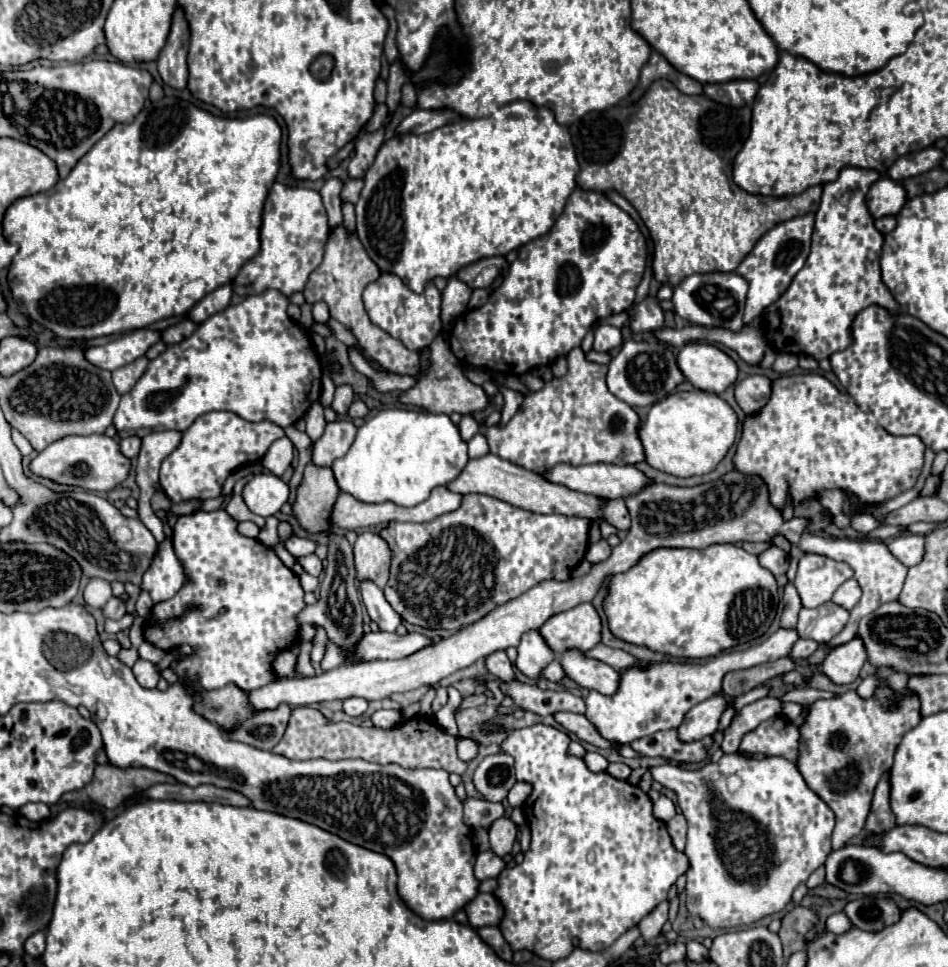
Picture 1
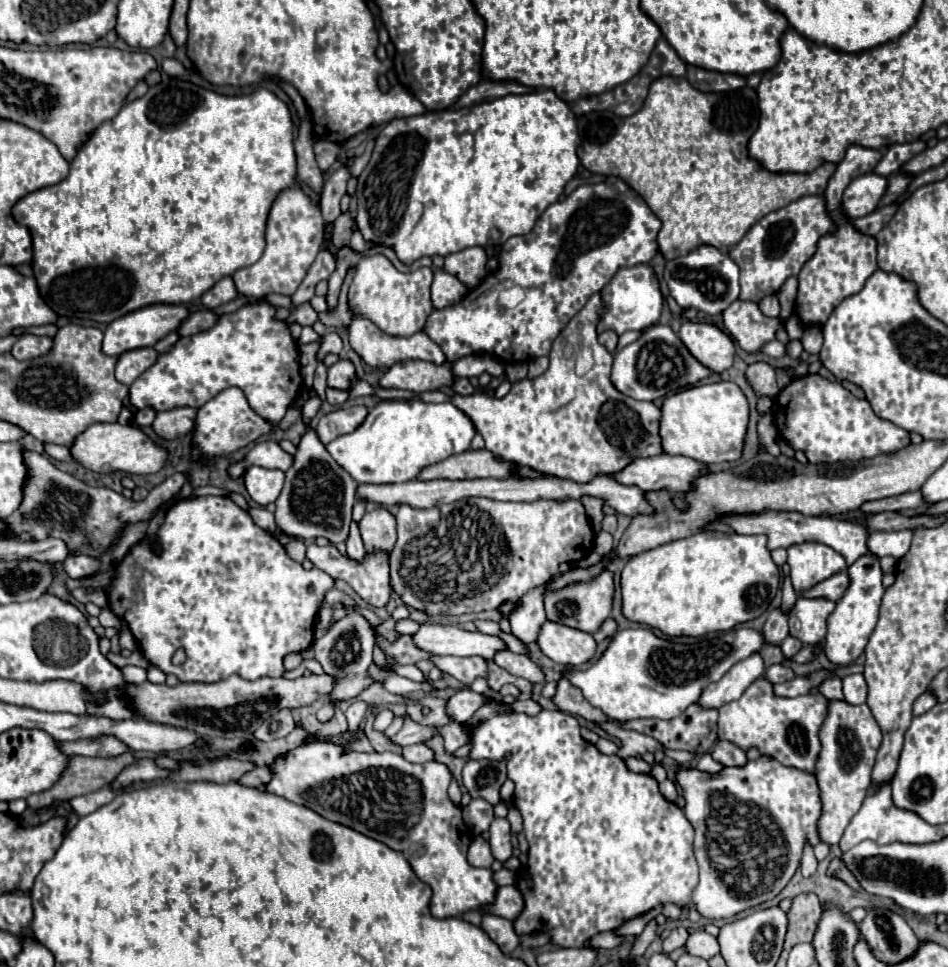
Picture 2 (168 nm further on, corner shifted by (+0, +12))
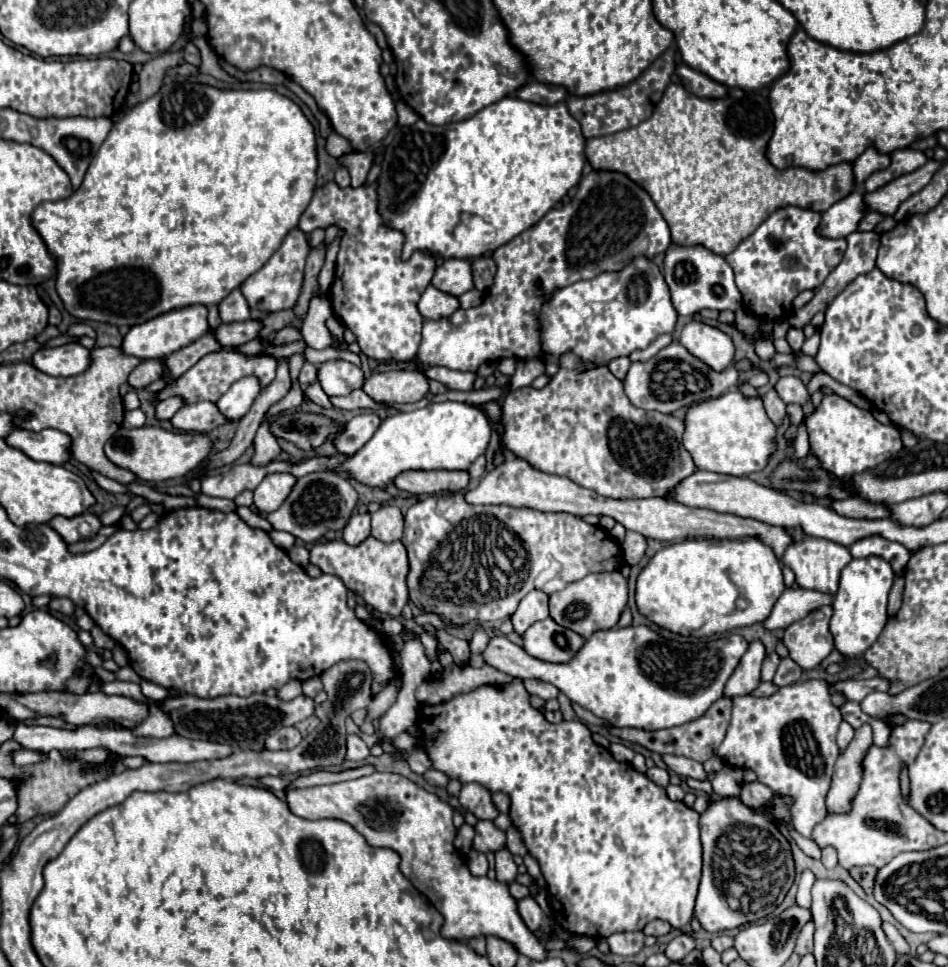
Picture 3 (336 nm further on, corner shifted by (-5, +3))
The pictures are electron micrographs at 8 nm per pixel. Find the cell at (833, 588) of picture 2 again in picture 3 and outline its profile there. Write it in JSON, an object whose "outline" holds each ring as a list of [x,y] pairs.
{"outline":[[[790,587],[780,595],[772,613],[762,621],[762,625],[764,625],[764,629],[784,629],[784,627],[788,627],[788,623],[802,619],[816,607],[830,605],[830,603],[832,603],[830,595],[820,595],[818,591]]]}

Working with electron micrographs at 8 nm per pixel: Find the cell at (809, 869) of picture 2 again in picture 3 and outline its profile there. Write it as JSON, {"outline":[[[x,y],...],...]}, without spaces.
{"outline":[[[812,679],[806,683],[794,683],[794,685],[782,687],[770,697],[752,697],[752,695],[736,697],[728,733],[722,745],[718,747],[716,755],[726,765],[752,769],[758,775],[760,783],[768,785],[776,795],[792,799],[790,803],[792,825],[800,835],[810,837],[812,827],[820,823],[820,819],[824,819],[824,815],[828,813],[824,799],[830,789],[834,761],[840,755],[840,749],[836,745],[836,733],[840,723],[842,723],[840,709],[830,703],[830,685],[822,679]]]}

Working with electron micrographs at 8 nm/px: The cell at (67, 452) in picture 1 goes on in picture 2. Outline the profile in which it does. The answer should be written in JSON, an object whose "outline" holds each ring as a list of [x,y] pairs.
{"outline":[[[95,422],[87,426],[87,430],[73,440],[73,446],[69,448],[69,452],[77,464],[99,474],[111,474],[111,472],[149,474],[149,472],[161,470],[167,458],[167,452],[155,446],[155,442],[151,442],[139,428],[131,424],[123,426],[119,422],[113,422],[113,424]]]}

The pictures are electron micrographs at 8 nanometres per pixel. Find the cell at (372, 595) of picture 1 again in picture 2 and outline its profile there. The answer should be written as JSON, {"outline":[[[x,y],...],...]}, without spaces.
{"outline":[[[351,522],[351,532],[349,532],[349,538],[347,538],[347,556],[355,562],[363,562],[365,560],[365,548],[363,548],[363,542],[361,542],[361,536],[359,536],[359,528],[355,522]]]}

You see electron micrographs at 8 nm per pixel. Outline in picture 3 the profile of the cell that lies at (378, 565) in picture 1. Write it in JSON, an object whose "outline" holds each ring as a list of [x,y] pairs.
{"outline":[[[382,505],[372,513],[372,535],[384,543],[402,539],[404,517],[396,505]]]}

